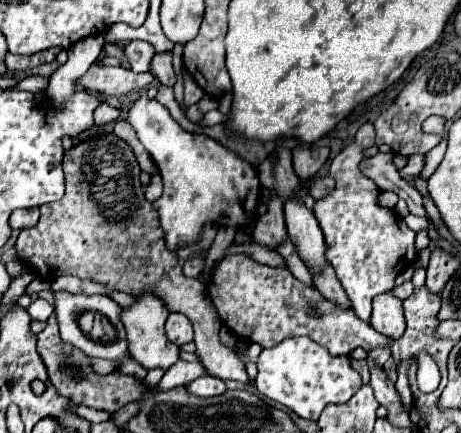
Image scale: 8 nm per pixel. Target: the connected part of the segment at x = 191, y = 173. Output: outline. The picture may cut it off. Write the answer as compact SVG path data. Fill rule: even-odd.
M143 95L137 103L131 105L127 119L137 133L137 139L143 143L143 147L151 155L151 159L157 165L161 179L163 179L163 195L153 203L153 207L159 211L161 227L165 231L165 241L167 241L169 249L175 251L181 245L197 241L205 223L243 227L245 221L253 219L257 199L259 199L259 177L257 177L257 171L253 169L253 165L249 165L247 161L237 157L237 153L233 153L225 145L213 141L211 137L185 131L169 115L167 107L163 107L155 99L147 99L147 95Z

